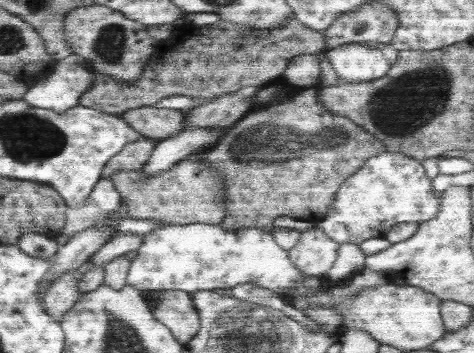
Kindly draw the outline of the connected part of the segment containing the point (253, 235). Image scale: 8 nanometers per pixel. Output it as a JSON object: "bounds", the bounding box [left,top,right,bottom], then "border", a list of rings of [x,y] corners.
{"bounds":[126,223,353,310],"border":[[[201,223],[158,227],[144,235],[144,243],[137,252],[136,259],[130,263],[126,283],[140,292],[183,291],[195,294],[252,284],[270,290],[272,295],[298,310],[306,310],[318,306],[306,299],[317,293],[317,290],[305,286],[306,280],[320,280],[319,288],[331,292],[332,287],[349,286],[353,278],[349,275],[339,283],[330,280],[328,274],[307,276],[290,261],[287,251],[276,244],[271,232],[254,227],[224,230],[219,225]]]}

